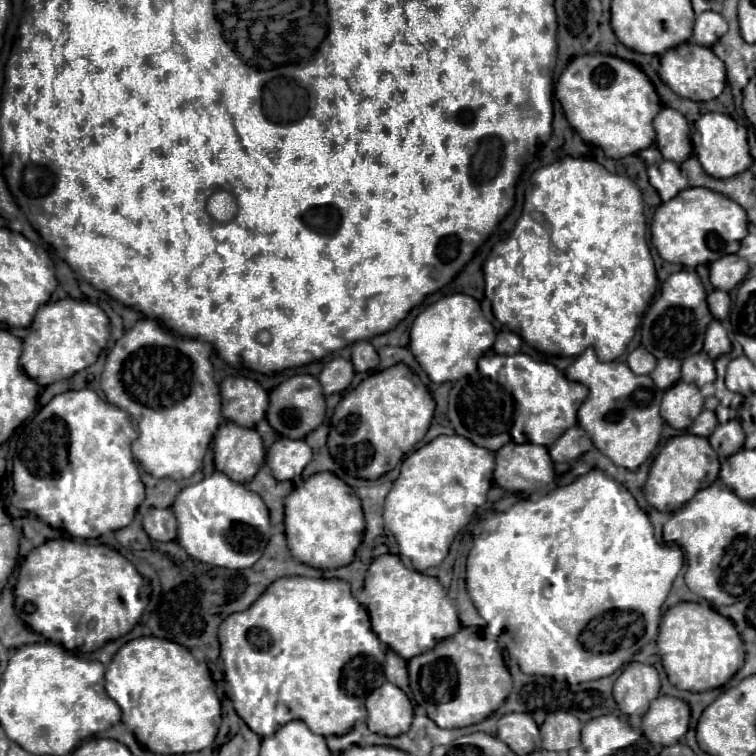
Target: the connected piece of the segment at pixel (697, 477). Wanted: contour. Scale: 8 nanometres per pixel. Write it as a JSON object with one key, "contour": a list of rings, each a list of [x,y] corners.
{"contour":[[[683,432],[672,437],[656,455],[644,487],[646,501],[658,511],[672,513],[686,501],[690,501],[700,489],[712,485],[718,479],[718,471],[720,461],[716,457],[716,451],[708,445],[708,439]]]}

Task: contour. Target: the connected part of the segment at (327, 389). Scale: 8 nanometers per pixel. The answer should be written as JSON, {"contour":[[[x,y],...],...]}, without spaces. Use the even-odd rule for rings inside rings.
{"contour":[[[336,357],[332,361],[328,361],[320,373],[320,383],[322,383],[322,389],[326,395],[332,395],[332,393],[338,393],[338,391],[344,391],[350,387],[352,383],[352,377],[354,377],[354,367],[350,361],[342,359],[342,357]]]}

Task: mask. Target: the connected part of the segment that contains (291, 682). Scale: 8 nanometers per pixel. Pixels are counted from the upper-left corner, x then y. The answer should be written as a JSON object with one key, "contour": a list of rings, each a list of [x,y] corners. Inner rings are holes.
{"contour":[[[282,577],[276,579],[262,595],[260,599],[248,607],[246,611],[240,613],[232,613],[228,619],[222,621],[220,625],[220,633],[218,633],[218,641],[220,641],[220,659],[224,663],[224,681],[226,681],[226,695],[232,701],[238,717],[260,737],[270,737],[278,727],[286,725],[288,721],[304,721],[308,725],[308,729],[316,735],[344,735],[352,729],[352,725],[356,721],[362,721],[366,717],[366,707],[364,701],[366,697],[378,689],[384,683],[384,649],[382,643],[378,641],[378,637],[372,633],[370,629],[370,619],[368,619],[368,611],[352,597],[350,585],[342,579],[312,579],[312,577]]]}

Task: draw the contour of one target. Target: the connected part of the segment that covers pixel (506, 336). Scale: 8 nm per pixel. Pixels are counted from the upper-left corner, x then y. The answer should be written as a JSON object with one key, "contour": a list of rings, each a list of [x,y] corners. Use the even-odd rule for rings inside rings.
{"contour":[[[502,329],[496,335],[494,351],[496,353],[504,353],[504,355],[512,355],[512,353],[518,353],[520,351],[520,345],[522,345],[522,339],[516,333],[512,333],[508,329]]]}

